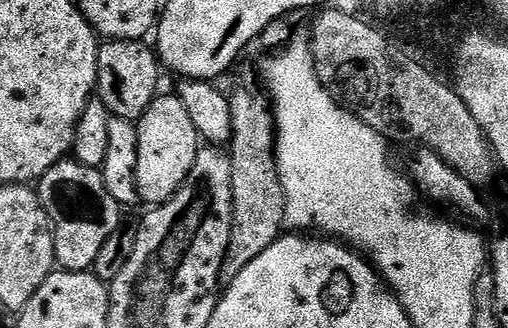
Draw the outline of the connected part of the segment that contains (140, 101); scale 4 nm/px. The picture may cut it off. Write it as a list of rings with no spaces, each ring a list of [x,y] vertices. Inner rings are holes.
[[[110,40],[100,45],[98,98],[118,120],[139,121],[148,113],[160,88],[162,65],[155,47],[142,40]],[[160,88],[160,89],[159,89]]]

